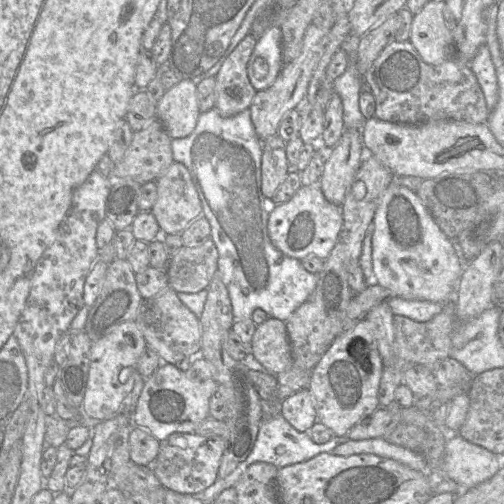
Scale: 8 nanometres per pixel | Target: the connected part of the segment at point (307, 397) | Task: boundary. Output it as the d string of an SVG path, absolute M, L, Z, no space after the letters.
M308 388L281 401L278 412L299 432L308 432L316 423L318 417L315 401Z

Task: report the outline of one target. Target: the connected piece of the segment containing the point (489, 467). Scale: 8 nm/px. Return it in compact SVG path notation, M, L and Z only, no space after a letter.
M449 433L442 473L462 489L473 488L492 478L502 467L503 458L484 447Z

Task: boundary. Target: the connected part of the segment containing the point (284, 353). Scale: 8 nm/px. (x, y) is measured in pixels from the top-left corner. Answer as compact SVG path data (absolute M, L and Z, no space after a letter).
M270 317L257 325L250 353L269 374L278 375L292 367L292 351L285 322Z

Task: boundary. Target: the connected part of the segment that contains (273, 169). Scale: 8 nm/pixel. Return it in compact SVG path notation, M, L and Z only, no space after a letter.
M278 135L263 141L261 190L266 198L272 199L289 173L286 157L286 142Z

